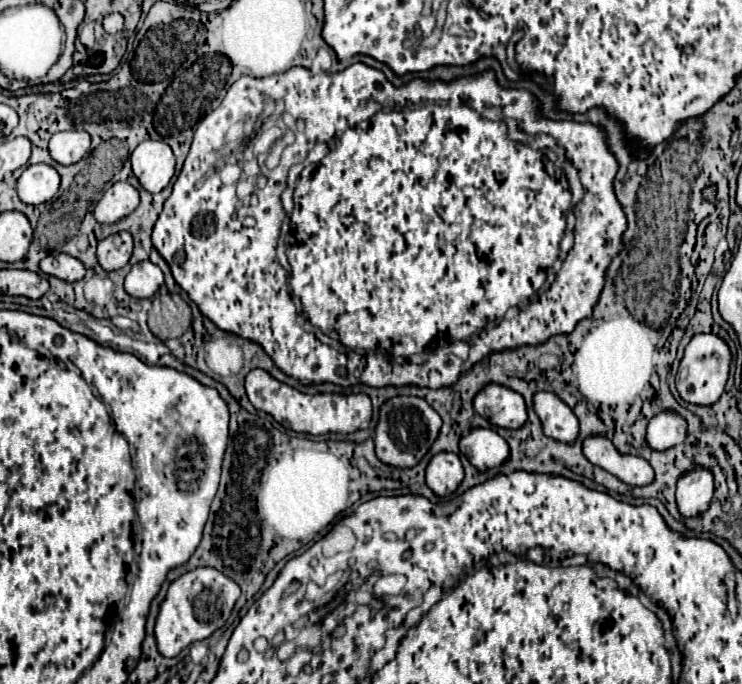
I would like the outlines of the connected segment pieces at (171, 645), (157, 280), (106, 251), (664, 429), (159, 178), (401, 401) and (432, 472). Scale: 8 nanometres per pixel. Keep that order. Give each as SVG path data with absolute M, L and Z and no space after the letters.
M196 568L180 576L176 582L170 584L166 600L160 604L154 628L158 652L166 658L174 658L192 642L206 640L208 636L212 636L218 628L226 624L238 598L240 598L240 586L230 578L226 578L216 568Z
M144 260L132 266L124 280L124 290L134 298L152 298L162 284L164 284L162 270L156 264Z
M118 232L104 238L98 244L98 262L106 272L120 270L128 264L132 256L132 236L130 232Z
M660 412L648 424L646 442L652 450L668 450L686 438L686 420L674 412Z
M144 140L130 156L132 172L140 186L152 194L168 186L174 176L174 154L166 142Z
M400 396L388 400L380 410L380 420L376 424L376 456L386 466L394 468L414 468L426 456L434 440L438 438L442 420L436 410L422 398Z
M452 452L436 454L426 468L426 484L438 498L454 494L462 480L464 468L460 464L460 458Z

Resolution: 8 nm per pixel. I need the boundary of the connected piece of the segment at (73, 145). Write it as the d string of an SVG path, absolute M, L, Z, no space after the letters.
M82 130L58 132L50 138L48 150L50 150L50 156L54 158L54 162L58 162L62 166L76 164L90 150L90 134L82 132Z

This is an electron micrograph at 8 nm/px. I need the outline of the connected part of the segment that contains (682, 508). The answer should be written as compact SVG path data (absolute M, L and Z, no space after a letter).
M694 468L692 472L684 474L678 480L678 488L676 488L678 512L684 518L696 518L704 514L710 508L712 492L714 492L712 474L702 468Z

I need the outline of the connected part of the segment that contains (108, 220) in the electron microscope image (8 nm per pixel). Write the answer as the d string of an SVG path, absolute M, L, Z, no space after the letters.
M116 182L96 204L94 216L100 224L114 224L136 210L140 204L138 190L126 182Z

